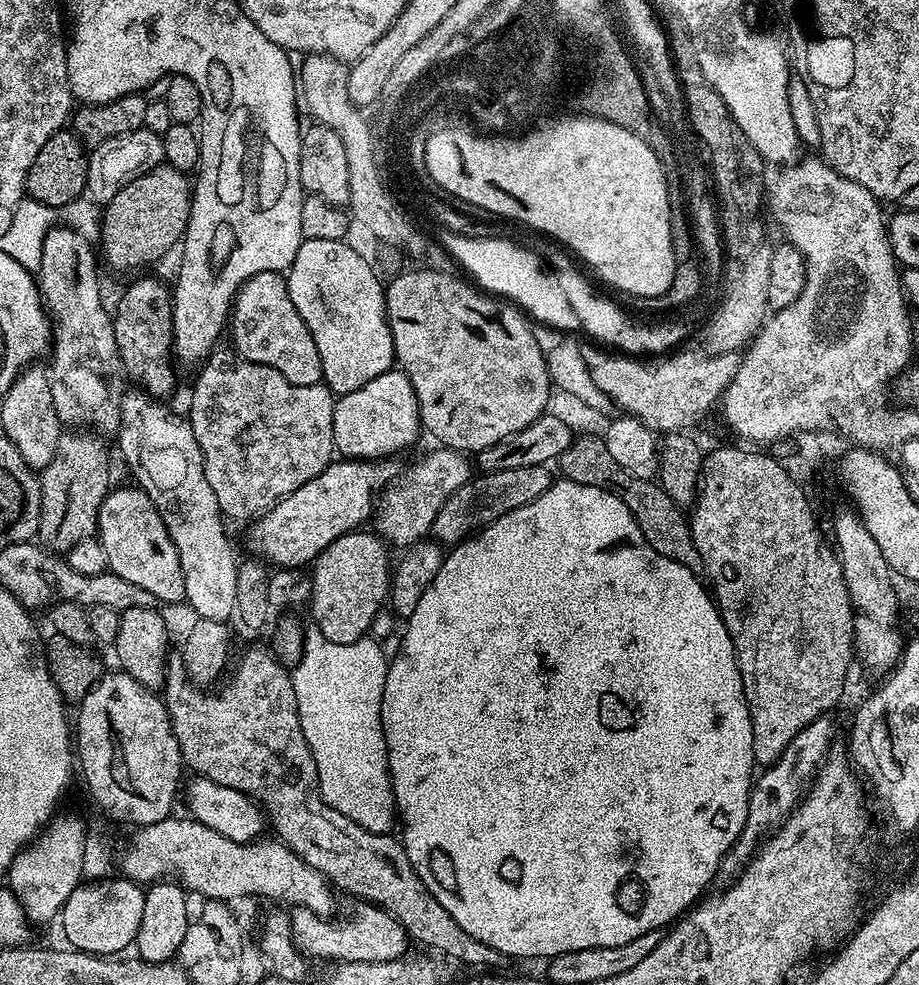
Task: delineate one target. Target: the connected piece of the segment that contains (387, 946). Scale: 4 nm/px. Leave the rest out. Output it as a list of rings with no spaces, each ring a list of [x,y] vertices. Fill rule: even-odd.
[[[367,902],[359,907],[356,916],[349,920],[325,918],[305,908],[292,908],[290,917],[297,947],[309,957],[322,956],[331,962],[390,962],[403,957],[406,933],[392,913]]]

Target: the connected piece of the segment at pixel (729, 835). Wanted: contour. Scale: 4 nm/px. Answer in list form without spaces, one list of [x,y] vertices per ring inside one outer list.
[[[557,479],[546,490],[546,494],[538,494],[534,502],[526,502],[526,506],[518,506],[518,510],[510,510],[510,514],[502,514],[490,526],[486,526],[475,536],[468,537],[455,545],[445,555],[442,566],[430,582],[426,594],[418,602],[414,614],[406,617],[408,629],[404,632],[404,641],[400,644],[400,653],[391,657],[386,674],[386,686],[382,694],[382,730],[388,751],[388,773],[392,776],[392,793],[396,799],[396,810],[399,823],[404,823],[402,843],[418,878],[426,882],[426,890],[442,902],[446,914],[466,930],[466,934],[474,934],[478,942],[486,942],[486,946],[494,946],[505,958],[512,956],[544,956],[551,958],[558,954],[566,954],[570,950],[590,950],[590,946],[623,946],[626,942],[634,942],[634,938],[642,938],[647,932],[660,932],[681,919],[705,895],[704,887],[711,880],[717,879],[720,863],[727,852],[732,851],[736,839],[742,834],[746,814],[748,813],[748,796],[754,783],[754,742],[752,741],[752,723],[750,710],[746,702],[746,694],[742,686],[742,674],[738,670],[736,651],[732,645],[730,634],[726,630],[720,610],[715,599],[710,595],[705,581],[697,573],[691,572],[676,560],[662,558],[646,538],[642,538],[642,530],[638,530],[638,522],[634,514],[606,488],[598,486],[582,486],[573,480]]]

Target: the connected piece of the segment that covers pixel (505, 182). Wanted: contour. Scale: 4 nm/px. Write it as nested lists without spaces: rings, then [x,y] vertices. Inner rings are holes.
[[[578,114],[566,122],[541,123],[541,128],[532,128],[525,136],[479,136],[476,132],[467,132],[464,128],[440,128],[431,133],[425,146],[426,176],[437,189],[449,192],[484,212],[492,212],[492,216],[499,218],[508,212],[508,222],[516,216],[524,216],[524,220],[532,220],[532,228],[540,224],[540,228],[548,228],[548,232],[556,232],[556,236],[564,236],[568,244],[572,244],[572,252],[580,248],[584,252],[585,265],[593,268],[602,279],[632,296],[655,296],[660,298],[670,290],[672,279],[675,276],[676,255],[670,242],[670,218],[674,211],[673,201],[670,199],[670,181],[666,169],[660,164],[657,149],[652,147],[642,137],[622,126],[614,125],[599,115]]]

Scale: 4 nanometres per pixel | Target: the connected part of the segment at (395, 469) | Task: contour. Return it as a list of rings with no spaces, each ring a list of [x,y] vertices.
[[[392,458],[337,459],[318,478],[310,478],[306,486],[298,486],[298,490],[278,501],[269,512],[251,521],[248,548],[252,552],[249,553],[277,569],[300,570],[303,564],[311,565],[336,538],[357,531],[363,525],[360,523],[373,515],[378,497],[401,475],[401,465],[396,462]]]

